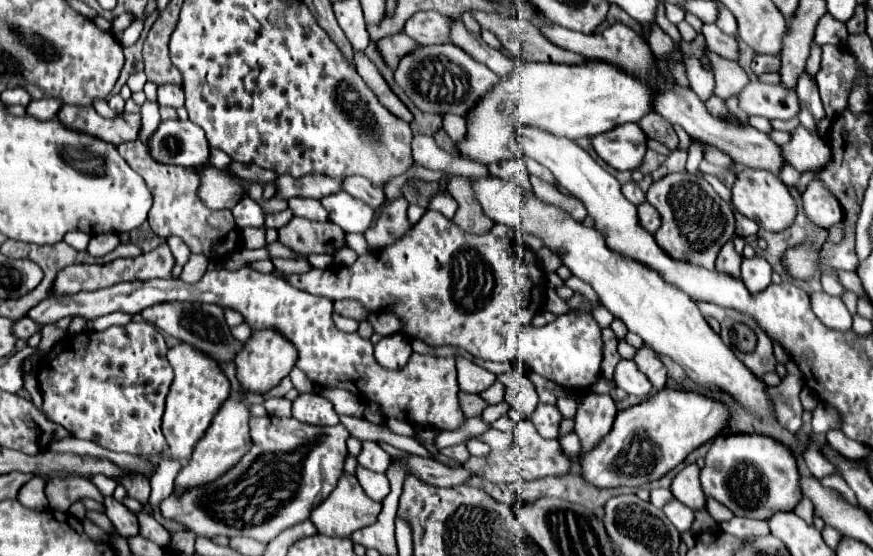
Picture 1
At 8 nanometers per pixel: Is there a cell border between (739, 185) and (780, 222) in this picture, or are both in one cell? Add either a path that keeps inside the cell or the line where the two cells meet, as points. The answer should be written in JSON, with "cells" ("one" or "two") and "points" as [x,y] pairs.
{"cells":"one","points":[[761,202]]}

